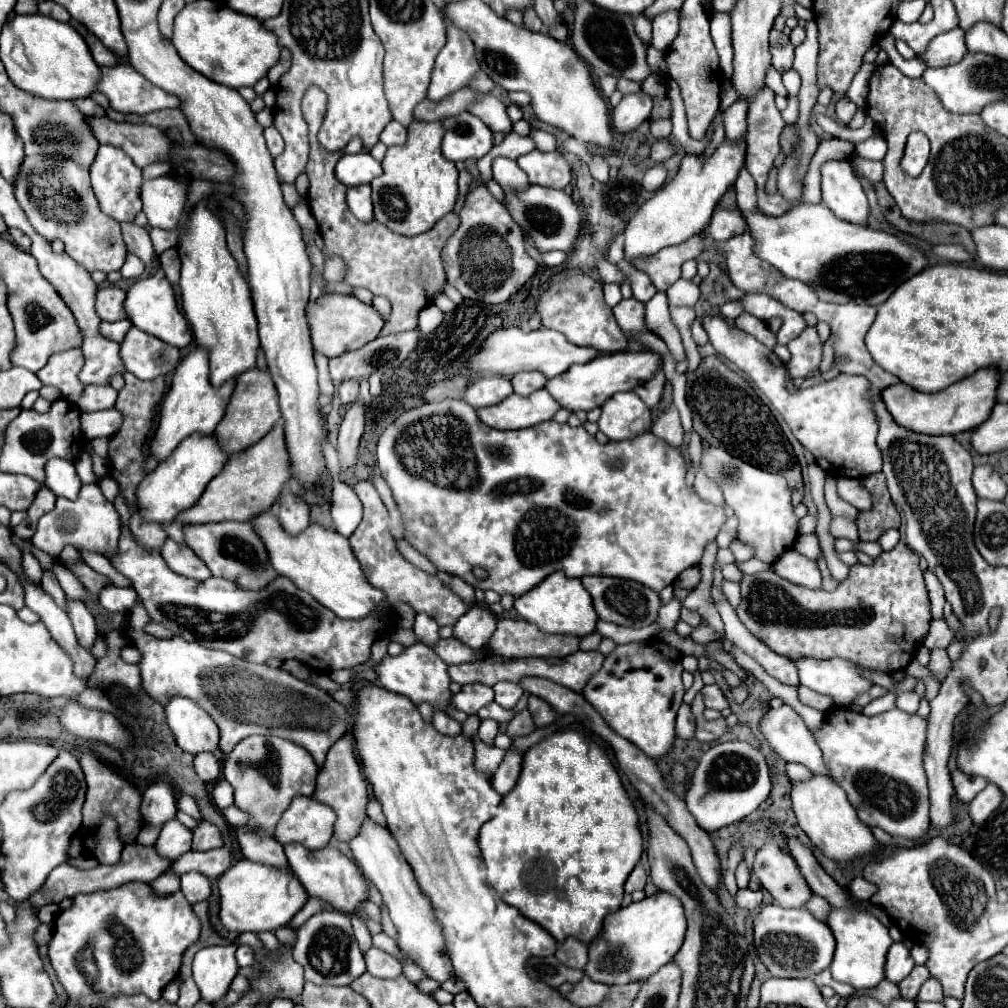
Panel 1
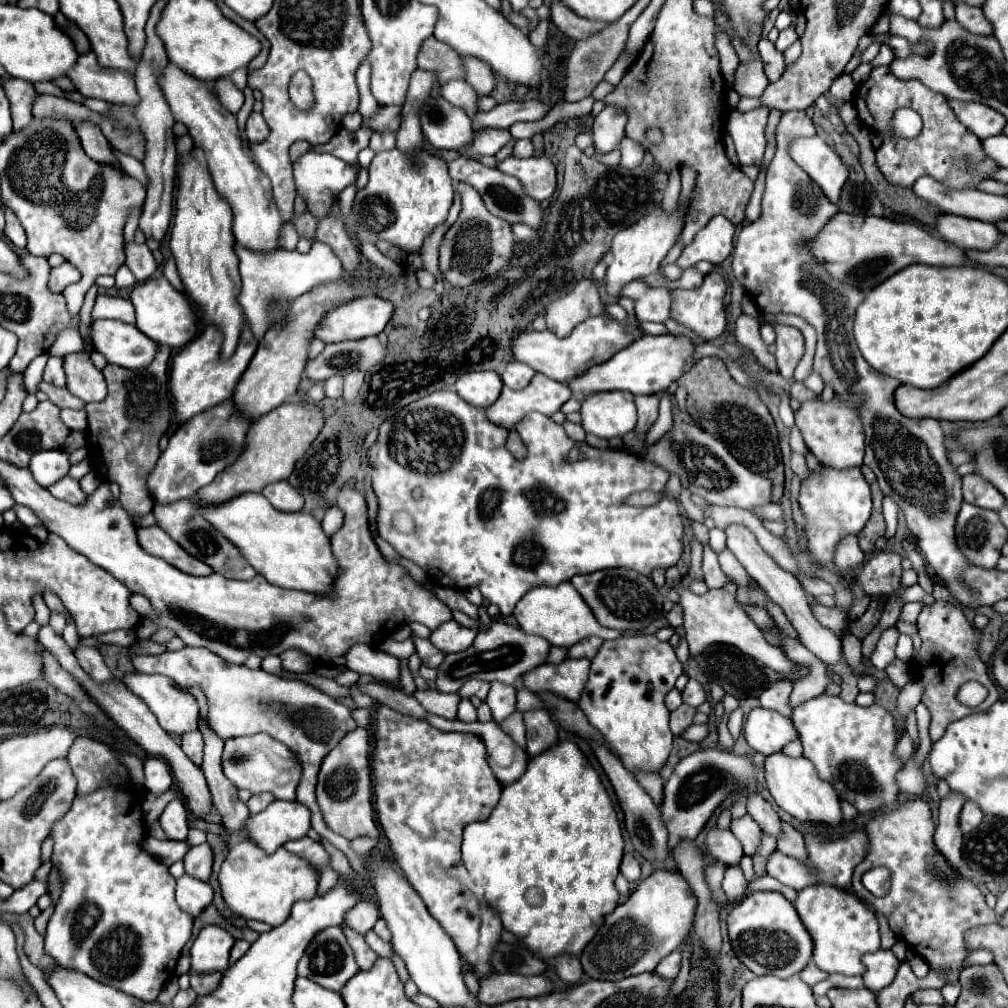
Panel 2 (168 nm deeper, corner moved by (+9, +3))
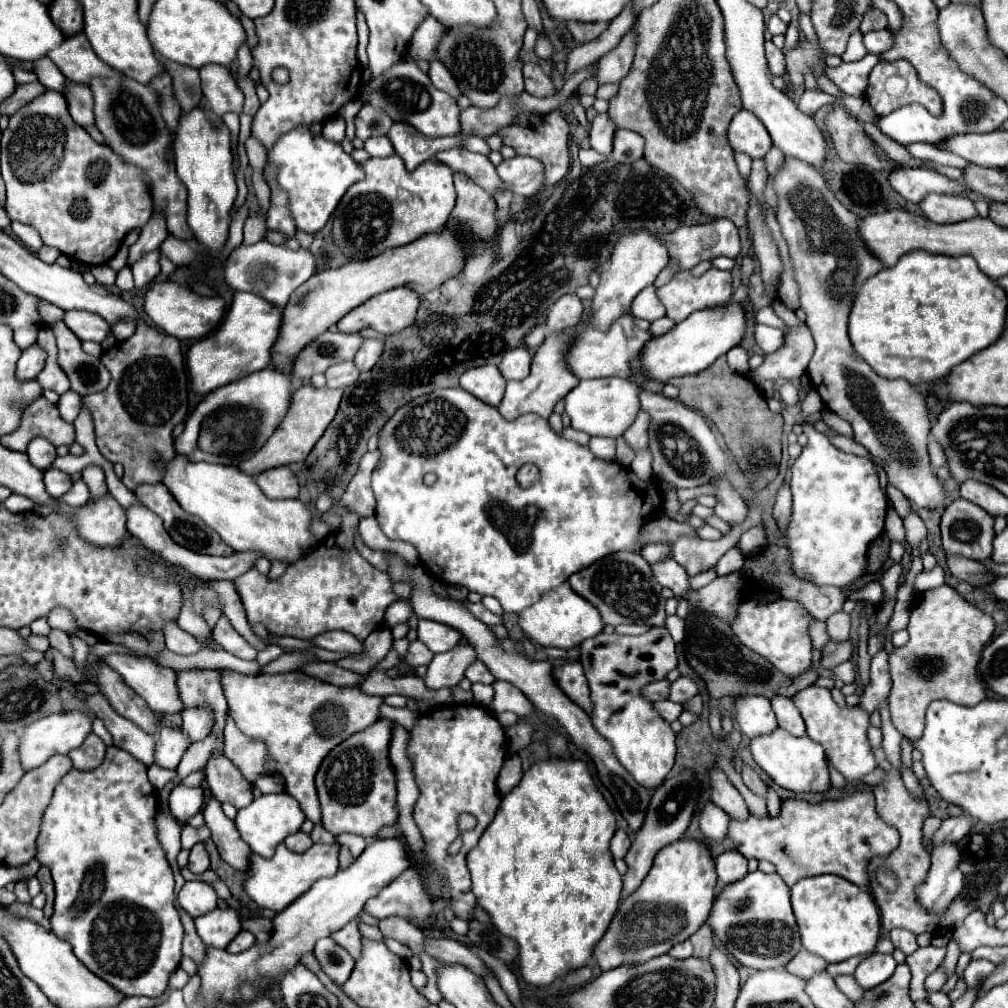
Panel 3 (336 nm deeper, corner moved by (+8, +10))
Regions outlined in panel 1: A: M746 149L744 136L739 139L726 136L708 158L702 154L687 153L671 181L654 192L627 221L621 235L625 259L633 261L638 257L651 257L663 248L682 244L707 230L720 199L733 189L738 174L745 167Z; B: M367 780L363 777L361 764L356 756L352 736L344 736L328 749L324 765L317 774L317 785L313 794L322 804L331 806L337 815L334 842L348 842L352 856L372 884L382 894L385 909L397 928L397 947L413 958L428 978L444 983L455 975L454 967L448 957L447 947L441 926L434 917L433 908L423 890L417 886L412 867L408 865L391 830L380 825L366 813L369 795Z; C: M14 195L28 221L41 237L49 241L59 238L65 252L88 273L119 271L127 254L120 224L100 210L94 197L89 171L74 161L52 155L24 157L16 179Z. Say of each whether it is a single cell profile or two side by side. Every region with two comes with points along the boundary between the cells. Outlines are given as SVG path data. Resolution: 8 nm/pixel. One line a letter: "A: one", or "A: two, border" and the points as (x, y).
A: one
B: two, border (366, 814), (359, 825), (357, 834), (348, 842)
C: one

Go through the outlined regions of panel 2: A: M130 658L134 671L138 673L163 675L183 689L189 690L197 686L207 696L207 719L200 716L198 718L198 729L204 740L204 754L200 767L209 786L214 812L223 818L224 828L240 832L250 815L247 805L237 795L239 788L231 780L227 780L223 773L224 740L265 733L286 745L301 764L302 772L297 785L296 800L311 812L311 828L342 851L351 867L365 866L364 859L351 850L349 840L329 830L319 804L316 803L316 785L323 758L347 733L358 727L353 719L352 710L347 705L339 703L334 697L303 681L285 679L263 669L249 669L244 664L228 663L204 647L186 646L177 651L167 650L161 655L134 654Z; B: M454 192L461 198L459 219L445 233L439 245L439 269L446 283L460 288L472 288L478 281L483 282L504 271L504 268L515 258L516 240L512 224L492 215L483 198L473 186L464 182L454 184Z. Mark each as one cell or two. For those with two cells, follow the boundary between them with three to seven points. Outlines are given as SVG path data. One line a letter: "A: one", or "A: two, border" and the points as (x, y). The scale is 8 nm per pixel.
A: two, border (207, 718), (210, 728), (220, 738), (224, 739)
B: one

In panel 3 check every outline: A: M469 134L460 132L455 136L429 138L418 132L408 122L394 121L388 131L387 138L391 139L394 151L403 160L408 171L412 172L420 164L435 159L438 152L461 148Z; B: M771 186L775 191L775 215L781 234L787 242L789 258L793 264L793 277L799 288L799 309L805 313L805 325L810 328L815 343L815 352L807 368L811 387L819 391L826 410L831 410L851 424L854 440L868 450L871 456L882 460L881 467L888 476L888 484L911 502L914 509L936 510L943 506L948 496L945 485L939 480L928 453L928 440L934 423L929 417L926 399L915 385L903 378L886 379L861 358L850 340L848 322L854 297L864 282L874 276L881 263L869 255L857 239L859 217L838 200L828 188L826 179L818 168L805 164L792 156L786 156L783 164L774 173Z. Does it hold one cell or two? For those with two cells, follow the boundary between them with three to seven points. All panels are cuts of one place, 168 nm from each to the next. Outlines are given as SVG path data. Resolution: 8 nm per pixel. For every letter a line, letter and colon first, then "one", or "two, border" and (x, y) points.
A: one
B: one

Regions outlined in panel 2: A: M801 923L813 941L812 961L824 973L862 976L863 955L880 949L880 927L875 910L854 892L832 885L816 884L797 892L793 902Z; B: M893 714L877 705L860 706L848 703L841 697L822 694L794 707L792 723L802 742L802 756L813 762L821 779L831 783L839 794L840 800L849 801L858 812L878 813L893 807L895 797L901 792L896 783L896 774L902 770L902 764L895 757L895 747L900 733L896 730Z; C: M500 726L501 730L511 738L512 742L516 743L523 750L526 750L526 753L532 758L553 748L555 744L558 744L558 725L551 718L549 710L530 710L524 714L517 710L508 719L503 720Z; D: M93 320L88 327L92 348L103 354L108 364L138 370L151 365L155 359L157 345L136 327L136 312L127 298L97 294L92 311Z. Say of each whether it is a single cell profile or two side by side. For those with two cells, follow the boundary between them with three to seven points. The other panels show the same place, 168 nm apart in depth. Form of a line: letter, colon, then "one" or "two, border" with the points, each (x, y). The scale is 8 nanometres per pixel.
A: one
B: one
C: two, border (524, 714), (522, 717), (525, 728), (526, 749)
D: two, border (93, 320), (99, 317), (118, 319), (135, 325)

